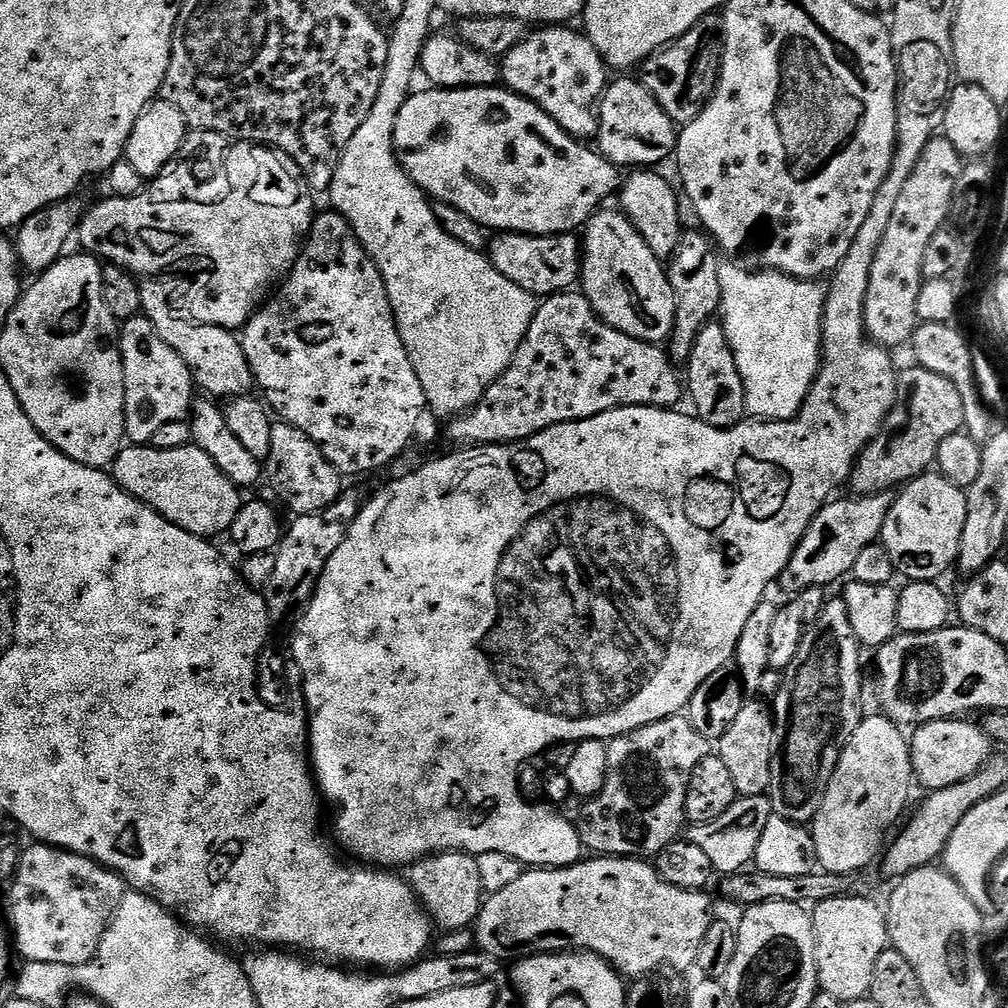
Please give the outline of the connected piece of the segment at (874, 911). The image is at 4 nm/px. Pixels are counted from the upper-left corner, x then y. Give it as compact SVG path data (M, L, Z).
M856 895L824 900L810 912L816 943L816 983L819 991L838 998L844 1006L871 993L874 962L878 962L878 954L890 944L885 909Z

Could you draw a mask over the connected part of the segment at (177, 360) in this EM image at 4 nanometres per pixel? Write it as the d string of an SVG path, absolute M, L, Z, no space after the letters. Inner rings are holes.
M143 314L123 321L118 332L120 357L124 359L124 434L133 445L149 443L154 430L166 422L183 420L189 415L194 399L192 372L182 358L154 330Z

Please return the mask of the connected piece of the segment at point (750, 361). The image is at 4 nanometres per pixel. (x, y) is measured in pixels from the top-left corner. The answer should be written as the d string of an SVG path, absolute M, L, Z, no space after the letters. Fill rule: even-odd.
M736 262L728 263L732 264L721 263L718 270L722 286L718 316L726 330L730 350L734 350L738 374L742 374L747 415L757 420L792 420L804 409L804 399L808 397L808 391L820 372L820 339L828 289L816 278L800 280L797 276L787 276L785 272L753 270Z

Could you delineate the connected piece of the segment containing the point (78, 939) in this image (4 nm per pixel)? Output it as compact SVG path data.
M39 842L19 853L16 875L8 896L8 920L12 923L11 935L14 948L24 955L25 961L54 962L66 966L78 966L90 962L98 950L102 934L108 928L118 902L124 897L126 885L110 868L96 860L80 856L77 852L65 852Z

